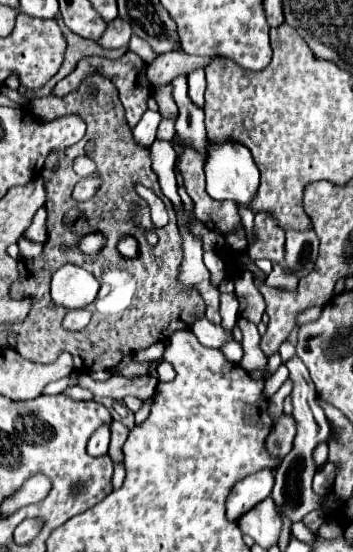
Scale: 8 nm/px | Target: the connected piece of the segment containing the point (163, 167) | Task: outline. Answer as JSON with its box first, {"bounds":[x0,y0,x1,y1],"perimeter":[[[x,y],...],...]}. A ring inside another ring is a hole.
{"bounds":[151,141,181,211],"perimeter":[[[155,141],[151,145],[151,161],[153,161],[153,171],[157,173],[161,191],[167,199],[171,199],[175,211],[181,209],[181,199],[177,195],[177,175],[175,175],[175,149],[167,141]]]}

